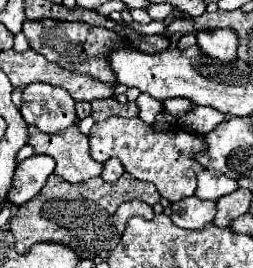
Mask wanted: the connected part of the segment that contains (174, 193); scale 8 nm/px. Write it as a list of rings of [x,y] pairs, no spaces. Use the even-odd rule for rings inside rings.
[[[110,117],[106,121],[94,123],[88,137],[90,137],[90,155],[94,161],[104,163],[110,157],[118,157],[132,177],[154,183],[158,193],[172,203],[194,195],[196,175],[204,169],[196,161],[196,155],[206,151],[206,141],[202,135],[188,133],[180,125],[156,131],[152,125],[146,125],[140,117],[132,119]]]

